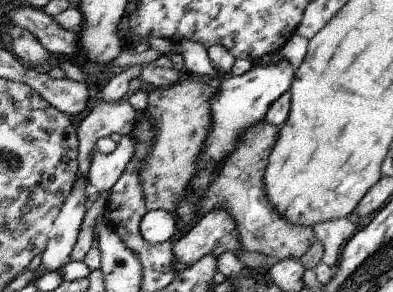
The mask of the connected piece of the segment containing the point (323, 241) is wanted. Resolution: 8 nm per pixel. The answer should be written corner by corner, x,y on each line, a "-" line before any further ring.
347,218
315,224
313,231
324,250
322,262
329,265
332,270
335,269
341,249
357,229
359,229
357,223
355,221
351,223

